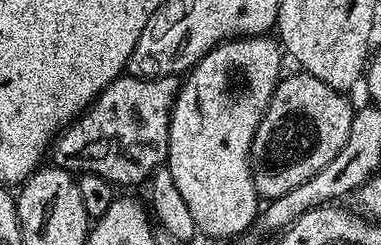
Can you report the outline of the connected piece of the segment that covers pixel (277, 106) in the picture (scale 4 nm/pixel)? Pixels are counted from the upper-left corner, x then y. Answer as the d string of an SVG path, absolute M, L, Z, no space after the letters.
M304 71L295 73L295 76L283 75L279 80L250 147L254 185L259 197L267 201L288 194L288 190L296 190L296 186L324 170L324 166L344 150L352 130L356 108L350 105L351 97Z

